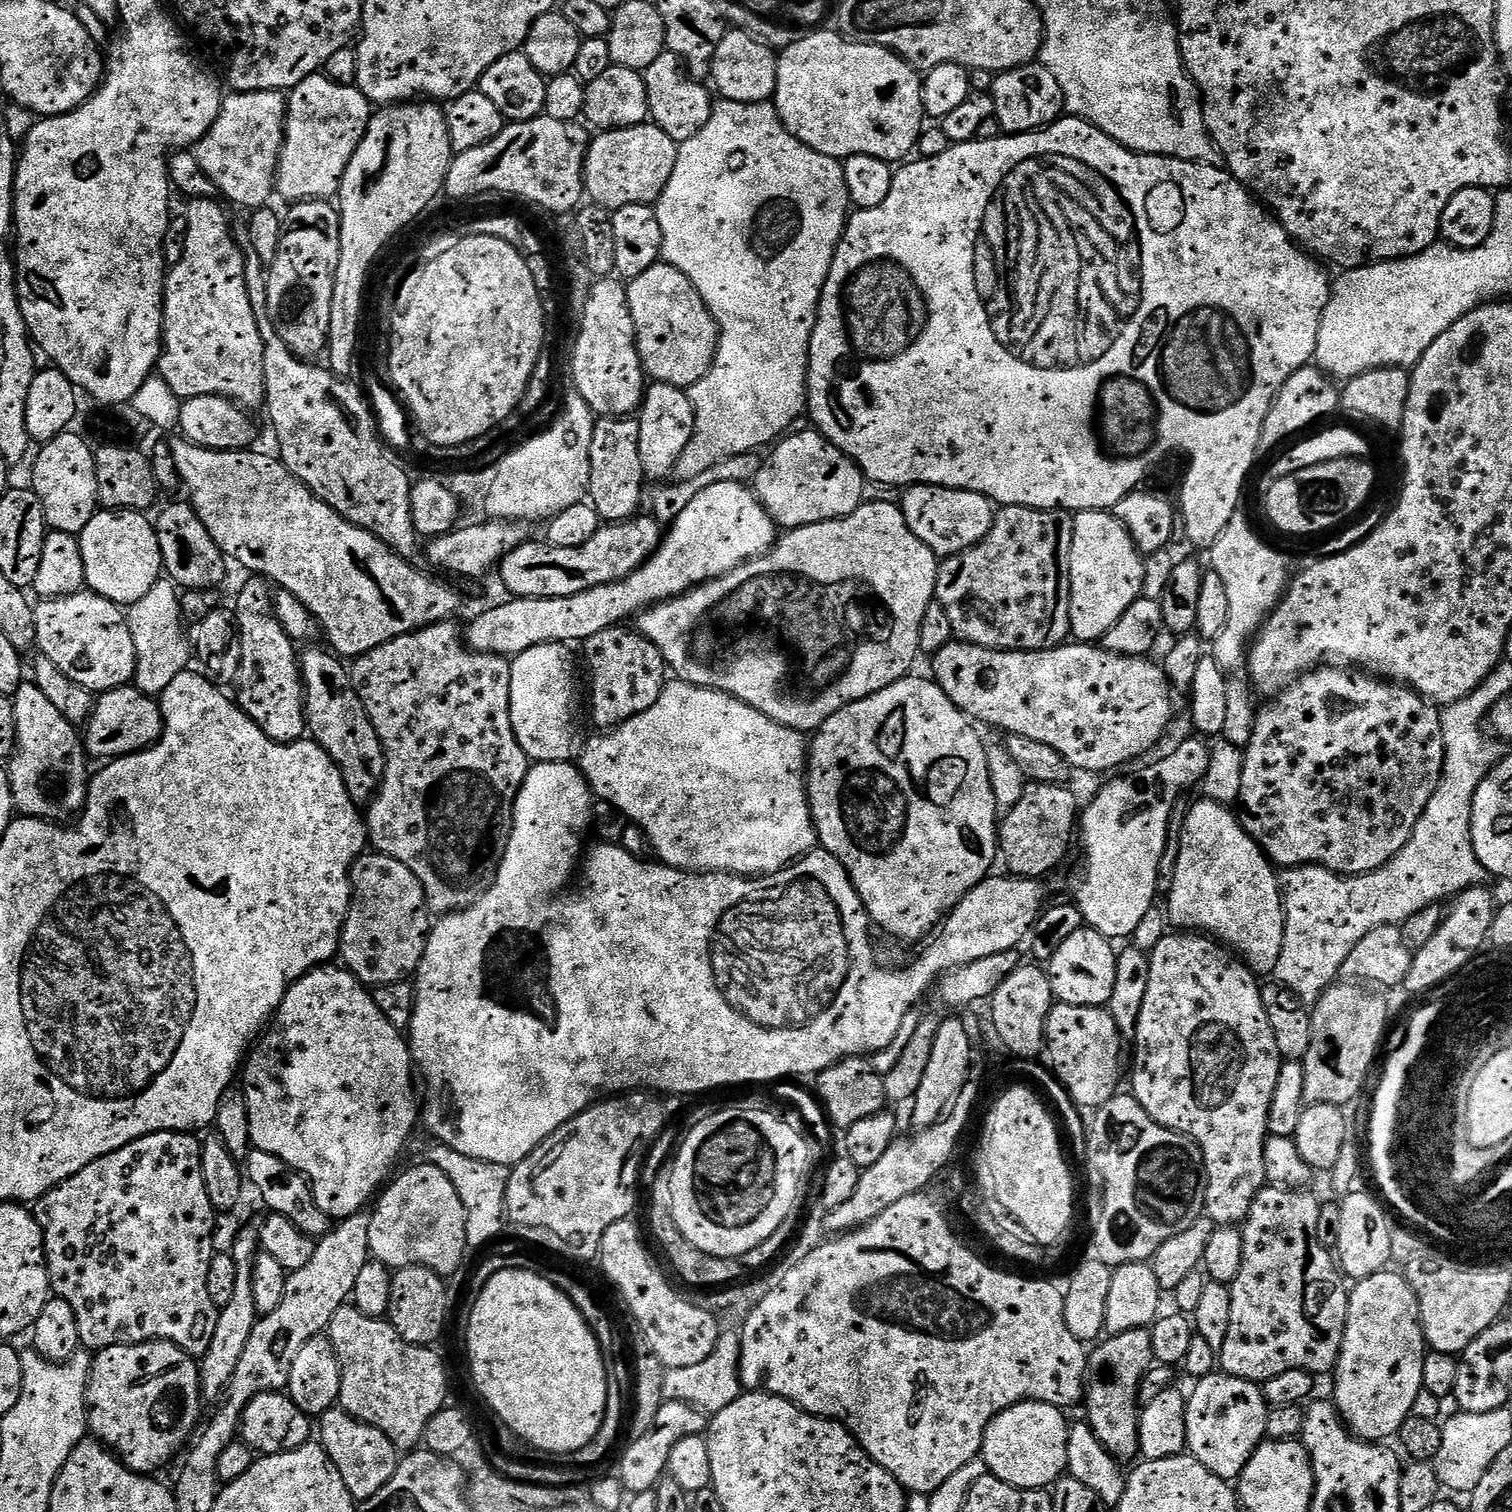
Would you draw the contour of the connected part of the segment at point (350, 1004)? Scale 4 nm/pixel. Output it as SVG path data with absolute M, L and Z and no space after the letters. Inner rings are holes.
M336 967L316 968L312 972L307 972L303 978L290 986L290 990L284 996L284 1001L280 1004L279 1012L276 1013L267 1031L259 1037L258 1043L251 1049L250 1055L243 1065L244 1089L242 1089L242 1095L244 1101L248 1103L250 1138L253 1149L257 1152L274 1154L274 1158L282 1158L282 1162L289 1164L295 1172L302 1173L307 1178L320 1209L333 1221L339 1222L346 1219L347 1216L361 1215L373 1203L377 1193L389 1183L390 1177L393 1175L392 1167L395 1166L400 1151L407 1146L412 1131L416 1126L418 1128L418 1092L416 1096L416 1084L412 1081L412 1074L414 1076L412 1052L405 1033L390 1026L386 1014L375 1005L372 992L357 980L347 967Z

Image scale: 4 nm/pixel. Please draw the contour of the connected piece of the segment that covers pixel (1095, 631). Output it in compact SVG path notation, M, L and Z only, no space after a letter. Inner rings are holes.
M1111 511L1077 512L1074 516L1074 542L1070 546L1070 626L1071 635L1080 642L1100 642L1130 610L1134 601L1141 599L1144 588L1145 557L1136 549L1126 526Z

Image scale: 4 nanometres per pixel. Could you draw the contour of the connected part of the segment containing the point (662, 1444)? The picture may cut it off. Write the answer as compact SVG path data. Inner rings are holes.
M665 1400L661 1409L658 1410L657 1420L654 1422L653 1428L642 1438L632 1440L629 1443L629 1448L624 1452L624 1457L620 1460L618 1475L620 1481L624 1483L625 1493L635 1494L653 1491L668 1471L670 1452L674 1450L674 1446L678 1446L678 1442L682 1442L682 1438L701 1435L709 1423L709 1417L700 1409L695 1408L693 1404Z

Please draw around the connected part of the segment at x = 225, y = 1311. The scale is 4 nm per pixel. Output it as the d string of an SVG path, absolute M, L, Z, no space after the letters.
M244 1228L236 1236L230 1248L234 1258L234 1266L238 1266L238 1279L234 1286L234 1295L225 1308L220 1309L218 1326L210 1344L210 1350L199 1361L200 1365L200 1391L203 1399L219 1401L225 1395L226 1389L232 1383L234 1370L238 1370L238 1362L242 1362L242 1354L246 1350L246 1342L250 1342L250 1334L254 1330L256 1321L256 1283L252 1277L256 1270L258 1253L262 1248L262 1236L259 1231Z

